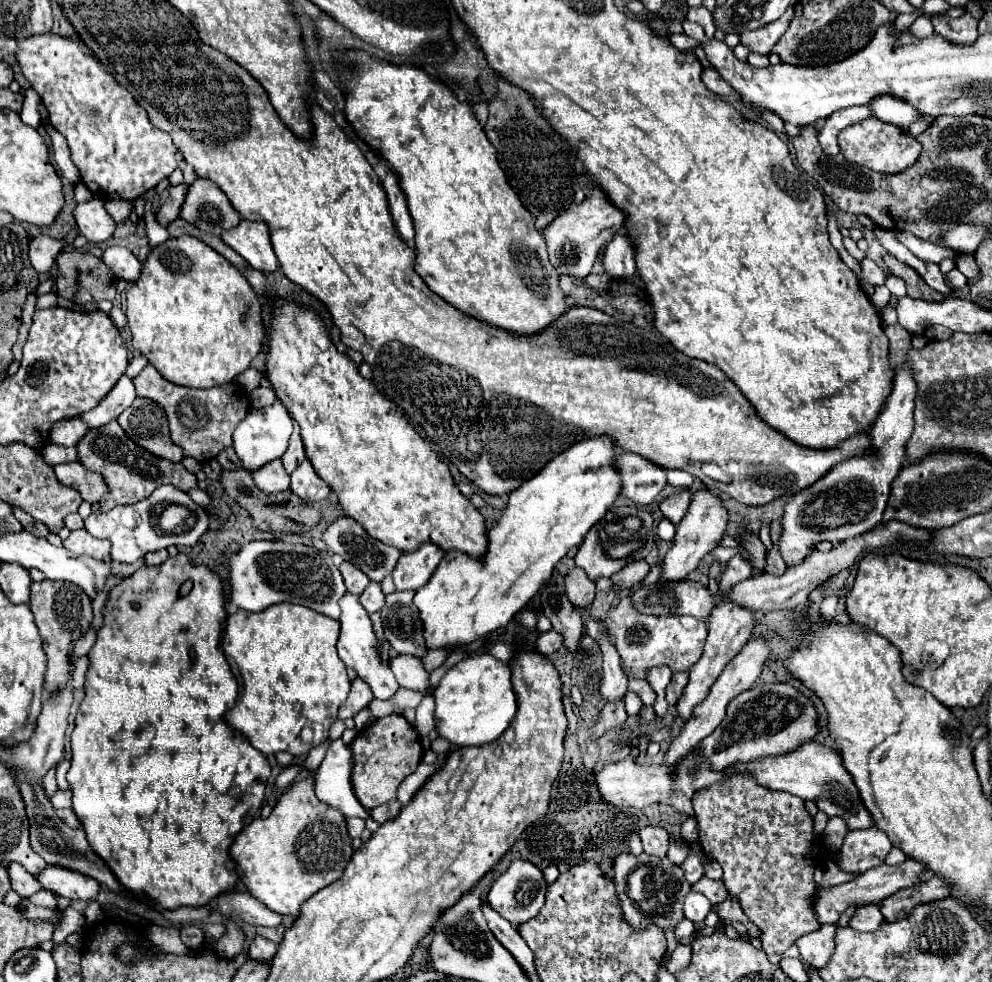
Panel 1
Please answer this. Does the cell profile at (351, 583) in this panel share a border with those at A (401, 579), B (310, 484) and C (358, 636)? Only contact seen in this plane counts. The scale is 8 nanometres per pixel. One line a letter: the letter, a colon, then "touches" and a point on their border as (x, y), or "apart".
A: apart
B: apart
C: touches (352, 593)

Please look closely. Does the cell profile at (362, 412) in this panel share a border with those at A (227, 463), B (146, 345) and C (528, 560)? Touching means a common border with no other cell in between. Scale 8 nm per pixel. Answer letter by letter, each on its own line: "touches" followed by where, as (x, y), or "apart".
A: apart
B: touches (264, 343)
C: touches (470, 555)

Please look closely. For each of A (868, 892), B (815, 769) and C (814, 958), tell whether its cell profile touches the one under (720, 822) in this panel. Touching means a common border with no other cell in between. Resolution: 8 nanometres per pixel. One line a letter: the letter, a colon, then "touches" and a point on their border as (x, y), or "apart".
A: touches (814, 907)
B: touches (765, 786)
C: touches (807, 933)

